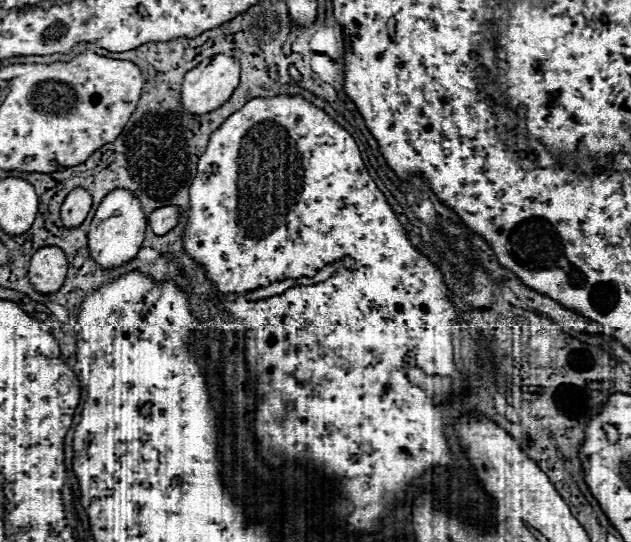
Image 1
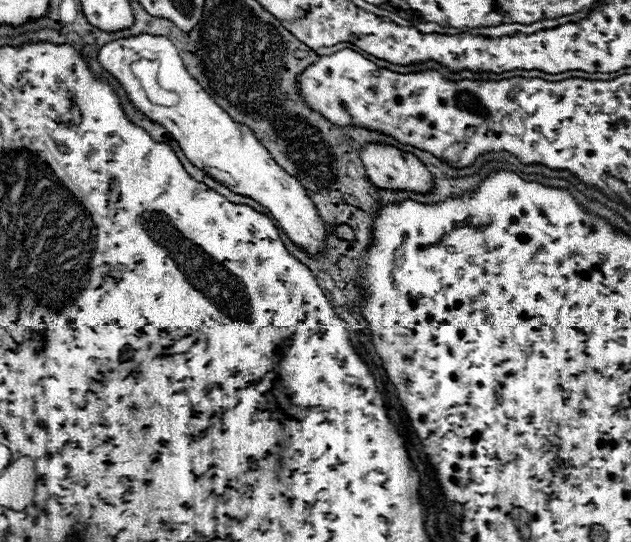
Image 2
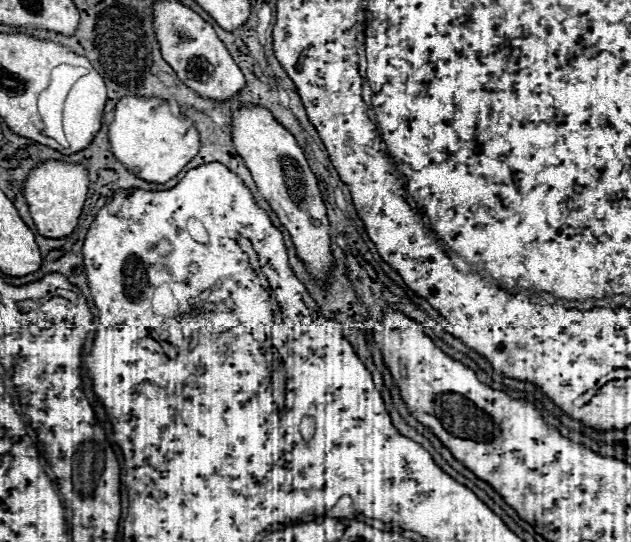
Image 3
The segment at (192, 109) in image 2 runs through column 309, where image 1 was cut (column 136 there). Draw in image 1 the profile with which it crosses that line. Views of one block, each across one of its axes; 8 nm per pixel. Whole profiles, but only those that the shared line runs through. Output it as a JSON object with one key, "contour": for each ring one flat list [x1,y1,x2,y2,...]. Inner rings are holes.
{"contour":[[116,188,112,190,98,206,92,224,90,224,90,232,88,232,88,250,92,260,96,260,102,268,114,268,120,266,128,260,132,260,144,240,144,232,148,226,148,218,142,210,140,200,136,200,136,196,132,196,132,192,128,192,126,188]]}

